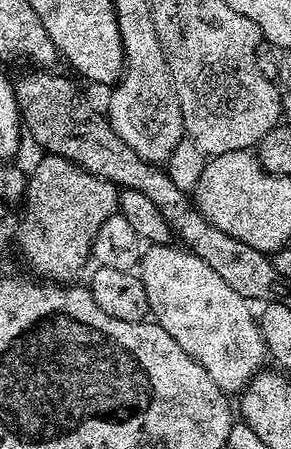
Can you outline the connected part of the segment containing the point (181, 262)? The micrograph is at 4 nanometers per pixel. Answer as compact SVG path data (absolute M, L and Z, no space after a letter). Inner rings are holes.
M177 244L150 245L144 251L139 262L139 277L143 288L147 288L147 300L152 317L158 326L162 326L169 335L192 356L199 365L219 384L219 388L226 392L239 392L249 383L252 375L262 369L261 366L267 362L267 351L265 341L261 335L261 327L258 319L249 311L250 303L235 288L231 288L206 264L203 259L197 257L192 251L182 248ZM237 346L237 358L233 358L232 350Z

